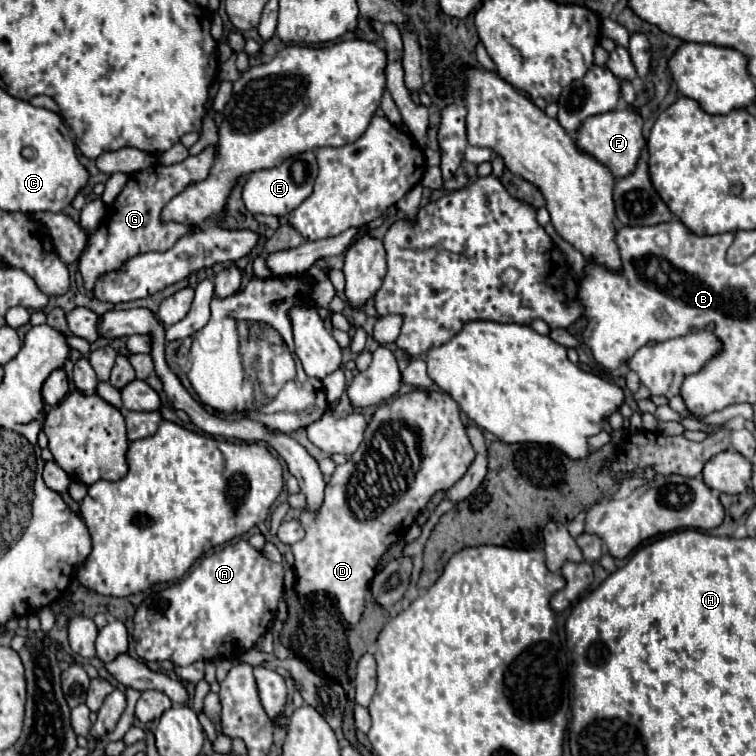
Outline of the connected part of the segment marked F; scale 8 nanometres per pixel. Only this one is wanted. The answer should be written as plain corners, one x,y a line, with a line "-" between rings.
632,108
604,112
604,114
590,116
590,118
584,120
582,128
576,134
576,144
578,144
580,150
588,152
596,160
600,160
606,168
610,168
610,172
616,178
626,178
628,174
632,174
636,170
642,148
646,146
642,126
644,126
642,116

